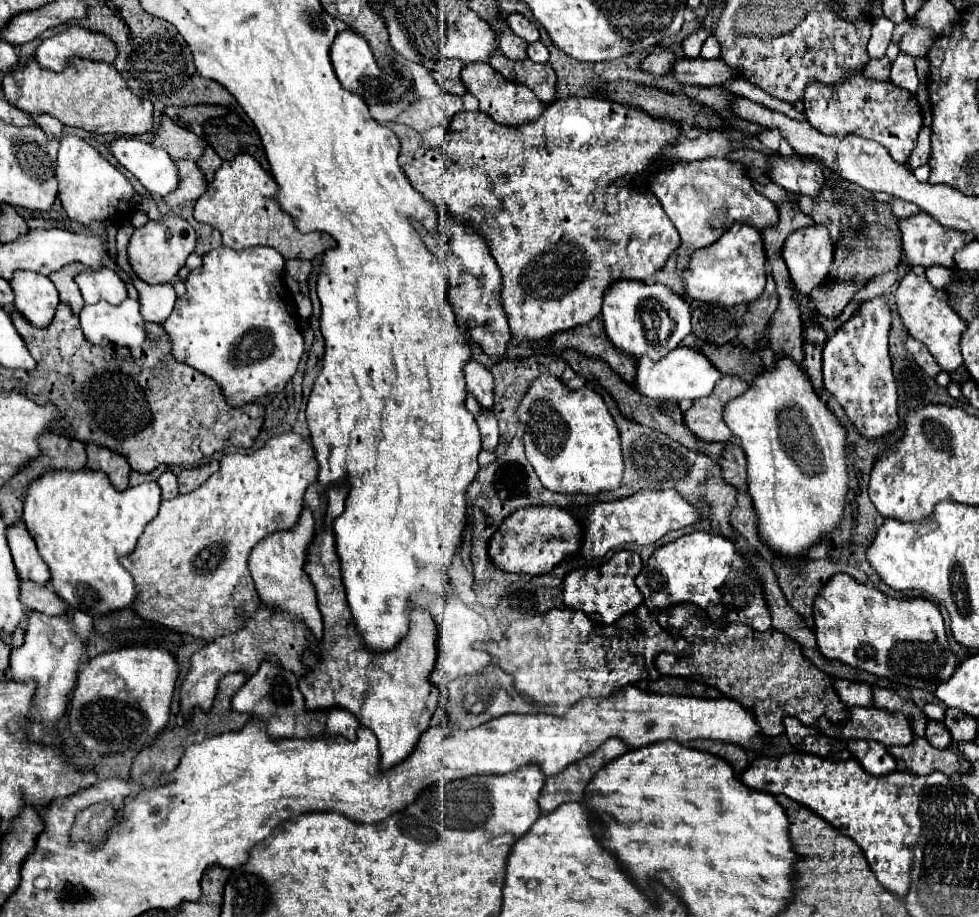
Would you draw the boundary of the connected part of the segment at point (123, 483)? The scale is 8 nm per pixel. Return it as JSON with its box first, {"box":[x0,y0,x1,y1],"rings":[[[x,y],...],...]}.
{"box":[86,443,130,491],"rings":[[[94,443],[86,445],[86,453],[88,453],[88,463],[86,463],[88,469],[104,471],[110,477],[112,485],[116,485],[116,489],[120,489],[120,491],[124,491],[128,487],[130,465],[122,455],[110,451],[106,447],[98,447]]]}

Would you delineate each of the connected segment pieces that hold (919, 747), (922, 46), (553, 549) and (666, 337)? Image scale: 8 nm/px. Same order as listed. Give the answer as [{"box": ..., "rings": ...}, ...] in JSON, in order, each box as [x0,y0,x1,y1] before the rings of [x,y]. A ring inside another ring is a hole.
[{"box":[902,737,960,777],"rings":[[[914,737],[912,745],[904,749],[902,759],[908,763],[906,769],[910,769],[914,775],[930,775],[934,771],[940,771],[950,777],[958,773],[960,757],[952,749],[936,749],[924,737]]]},{"box":[898,27,936,59],"rings":[[[914,27],[902,37],[902,41],[898,45],[900,45],[900,51],[912,53],[912,57],[918,59],[918,57],[926,57],[928,55],[928,51],[934,45],[934,41],[936,41],[936,35],[934,35],[932,29]]]},{"box":[488,505,584,575],"rings":[[[528,505],[514,511],[490,539],[488,551],[496,567],[510,573],[544,575],[550,573],[568,555],[576,553],[582,545],[584,529],[578,517],[558,505]]]},{"box":[602,281,690,361],"rings":[[[618,281],[604,295],[602,315],[604,315],[606,335],[614,343],[616,349],[620,349],[628,355],[634,355],[634,357],[648,355],[652,361],[666,357],[690,333],[690,305],[688,305],[688,301],[682,299],[680,295],[672,293],[664,285],[644,285],[640,281]]]}]

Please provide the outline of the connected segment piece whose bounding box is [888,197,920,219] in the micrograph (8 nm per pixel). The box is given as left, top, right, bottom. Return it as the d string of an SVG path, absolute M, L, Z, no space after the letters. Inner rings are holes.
M892 197L892 201L888 201L888 205L890 205L890 209L892 209L892 213L896 215L896 217L910 217L910 215L916 215L920 209L916 209L916 205L912 205L912 203L908 203L908 201L904 201L904 199L896 199L896 197Z

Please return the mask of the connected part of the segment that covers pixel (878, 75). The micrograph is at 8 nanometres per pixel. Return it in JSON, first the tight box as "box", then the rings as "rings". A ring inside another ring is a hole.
{"box":[864,57,890,81],"rings":[[[888,57],[870,59],[868,65],[864,67],[864,77],[876,79],[876,81],[888,81],[888,77],[890,77],[890,61],[888,61]]]}

